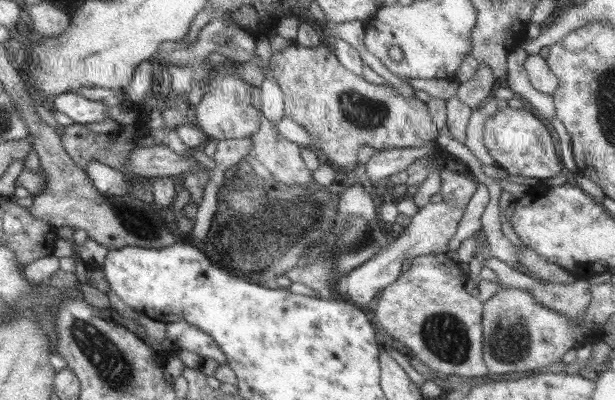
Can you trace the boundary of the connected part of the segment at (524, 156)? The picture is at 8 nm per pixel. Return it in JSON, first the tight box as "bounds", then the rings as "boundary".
{"bounds":[483,108,564,179],"boundary":[[[504,108],[484,122],[483,143],[497,162],[496,166],[505,169],[510,175],[526,178],[549,179],[564,172],[550,130],[530,112]]]}

